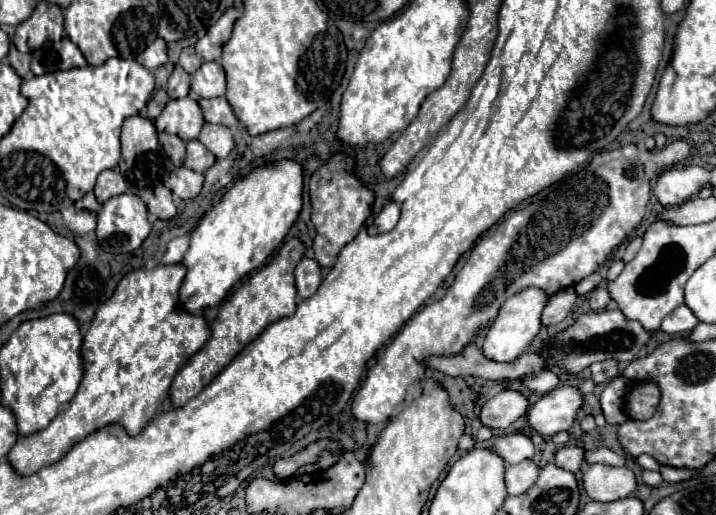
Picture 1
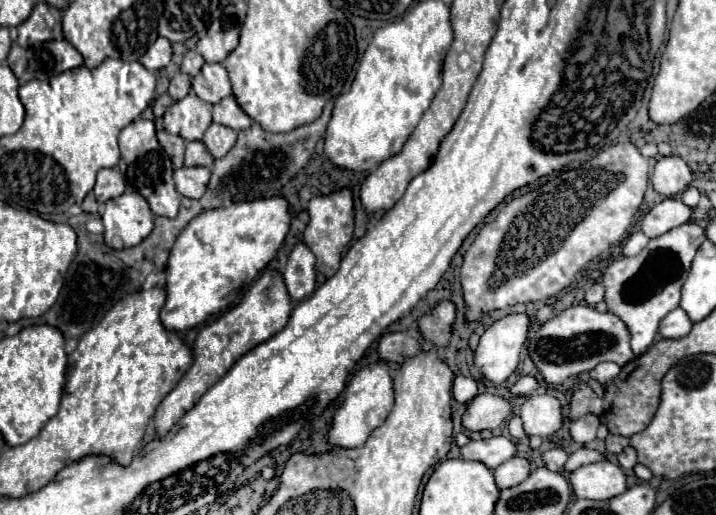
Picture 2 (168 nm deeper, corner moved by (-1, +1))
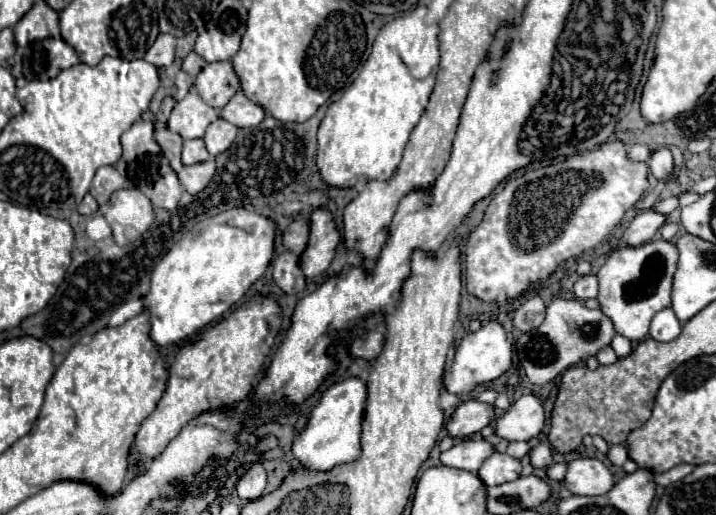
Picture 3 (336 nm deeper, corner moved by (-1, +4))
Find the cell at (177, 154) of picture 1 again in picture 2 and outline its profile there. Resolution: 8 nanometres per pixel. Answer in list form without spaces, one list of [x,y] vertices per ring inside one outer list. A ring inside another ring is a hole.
[[[159,130],[157,138],[159,138],[159,144],[163,146],[163,150],[171,156],[173,166],[181,168],[183,166],[183,154],[185,154],[185,140],[181,136],[171,136],[165,130]]]

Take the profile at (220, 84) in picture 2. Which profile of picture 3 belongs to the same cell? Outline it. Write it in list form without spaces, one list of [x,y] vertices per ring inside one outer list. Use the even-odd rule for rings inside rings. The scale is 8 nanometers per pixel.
[[[231,61],[207,63],[195,79],[195,91],[211,107],[223,109],[229,103],[229,99],[237,91],[241,91],[241,83],[237,73],[233,71],[233,63]]]

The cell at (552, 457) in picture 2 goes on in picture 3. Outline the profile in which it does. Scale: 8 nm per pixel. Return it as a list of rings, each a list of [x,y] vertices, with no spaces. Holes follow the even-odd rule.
[[[537,443],[531,451],[529,451],[529,457],[531,457],[531,465],[533,467],[549,467],[553,463],[553,455],[551,455],[551,447],[547,443]]]

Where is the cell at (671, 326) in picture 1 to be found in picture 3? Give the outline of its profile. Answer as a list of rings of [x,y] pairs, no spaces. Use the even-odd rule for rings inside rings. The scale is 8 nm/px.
[[[663,309],[659,311],[649,327],[649,335],[655,341],[673,341],[681,333],[681,323],[675,317],[673,309]]]

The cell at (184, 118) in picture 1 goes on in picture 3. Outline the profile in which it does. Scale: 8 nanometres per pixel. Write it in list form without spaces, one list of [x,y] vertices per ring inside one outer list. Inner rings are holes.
[[[191,89],[187,97],[175,103],[167,127],[173,133],[179,133],[183,139],[197,139],[205,135],[205,129],[211,121],[217,119],[217,111],[211,109],[197,93]]]

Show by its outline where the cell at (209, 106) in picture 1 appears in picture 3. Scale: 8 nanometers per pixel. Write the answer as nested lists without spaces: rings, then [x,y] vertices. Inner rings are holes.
[[[241,91],[235,93],[235,97],[219,111],[219,117],[233,123],[235,127],[255,127],[265,119],[265,115],[267,111]]]

